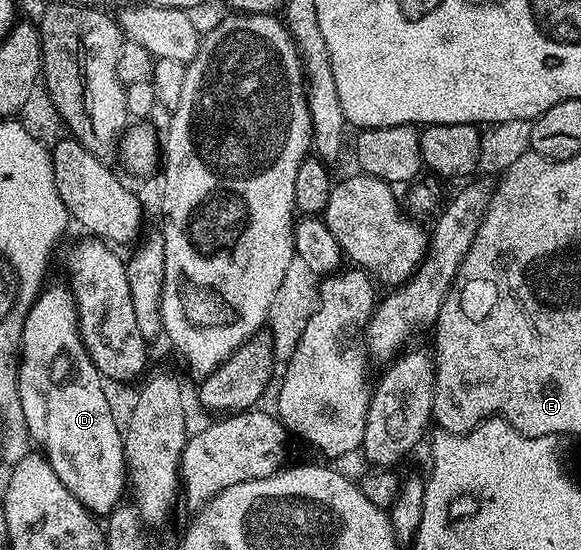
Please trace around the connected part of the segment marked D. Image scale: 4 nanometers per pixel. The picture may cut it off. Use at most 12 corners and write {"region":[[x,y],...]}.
{"region":[[68,284],[21,322],[30,438],[94,515],[127,493],[125,438]]}

